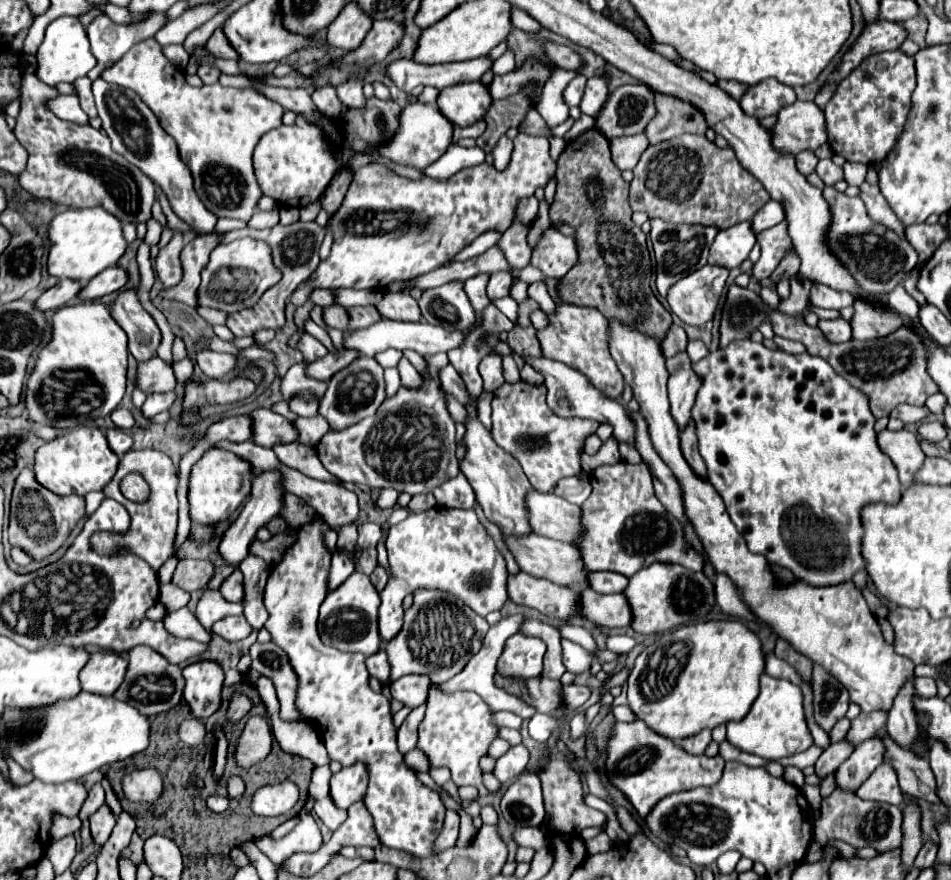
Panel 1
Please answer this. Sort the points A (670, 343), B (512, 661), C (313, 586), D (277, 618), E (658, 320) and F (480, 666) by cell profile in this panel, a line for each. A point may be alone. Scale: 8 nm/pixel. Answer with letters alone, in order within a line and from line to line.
A
B
C D
E
F

